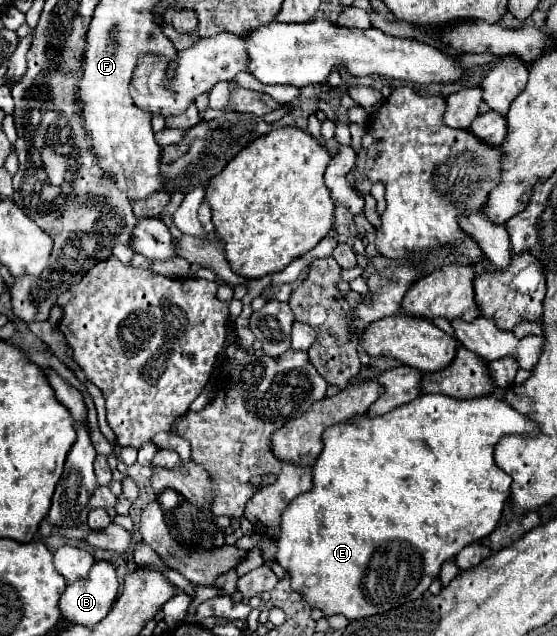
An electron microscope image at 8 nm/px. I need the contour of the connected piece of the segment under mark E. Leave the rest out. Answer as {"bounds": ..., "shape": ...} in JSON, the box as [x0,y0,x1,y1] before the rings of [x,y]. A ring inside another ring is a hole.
{"bounds":[276,395,538,619],"shape":[[[422,395],[402,407],[392,409],[386,415],[380,417],[370,417],[368,413],[356,415],[344,423],[336,423],[324,431],[324,449],[318,455],[312,473],[314,473],[314,485],[310,493],[298,495],[282,513],[280,521],[280,535],[276,541],[276,561],[282,569],[288,571],[292,589],[302,595],[302,599],[318,607],[326,617],[330,615],[344,615],[346,619],[360,619],[360,617],[370,617],[376,613],[390,611],[398,605],[404,605],[406,601],[414,601],[422,597],[424,591],[428,591],[430,583],[438,577],[442,563],[456,557],[460,549],[464,549],[470,543],[476,543],[490,535],[502,517],[502,509],[506,505],[506,499],[510,497],[510,483],[512,479],[496,465],[494,461],[494,447],[500,437],[512,435],[512,433],[538,433],[538,427],[524,417],[522,413],[516,413],[508,403],[504,403],[498,397],[480,397],[480,399],[452,399],[446,395]]]}

